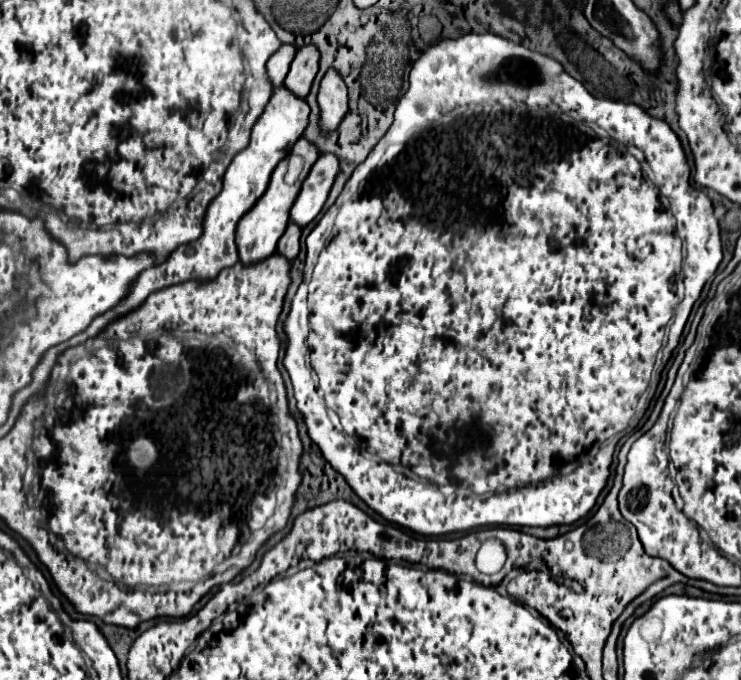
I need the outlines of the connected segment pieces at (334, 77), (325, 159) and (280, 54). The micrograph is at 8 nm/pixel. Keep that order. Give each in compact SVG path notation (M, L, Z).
M330 68L320 82L318 104L320 104L320 124L324 126L324 130L326 132L336 130L336 126L348 112L348 88L334 68Z
M326 152L318 158L292 206L290 212L292 222L296 222L298 226L306 226L320 214L338 172L340 172L340 162L336 154Z
M284 44L276 54L270 56L266 68L268 68L268 76L272 80L272 86L280 86L284 82L294 56L296 56L296 46L294 44Z

